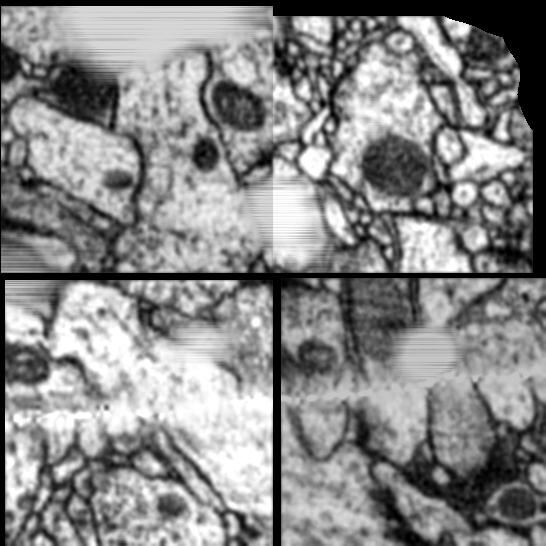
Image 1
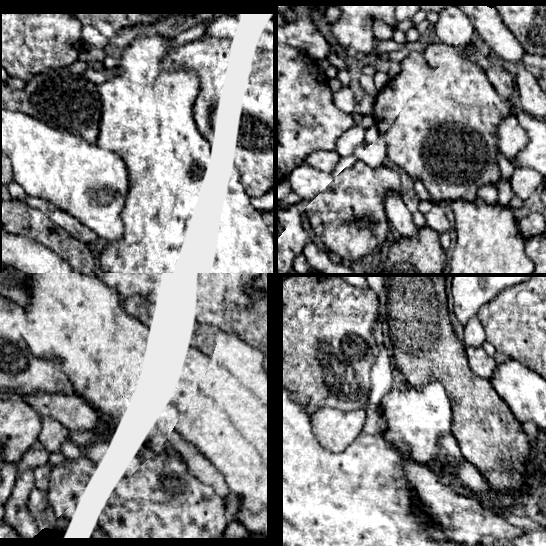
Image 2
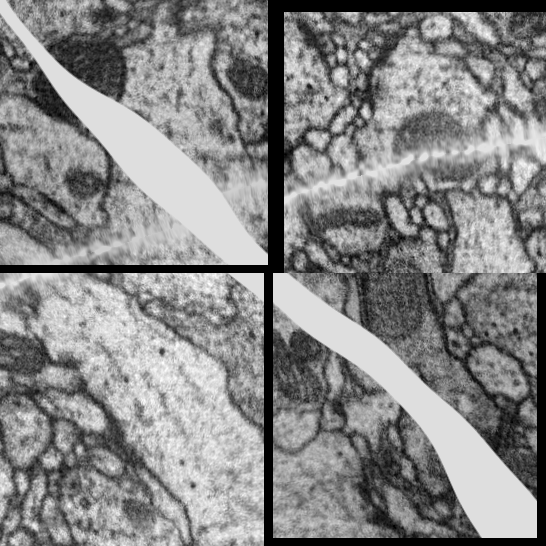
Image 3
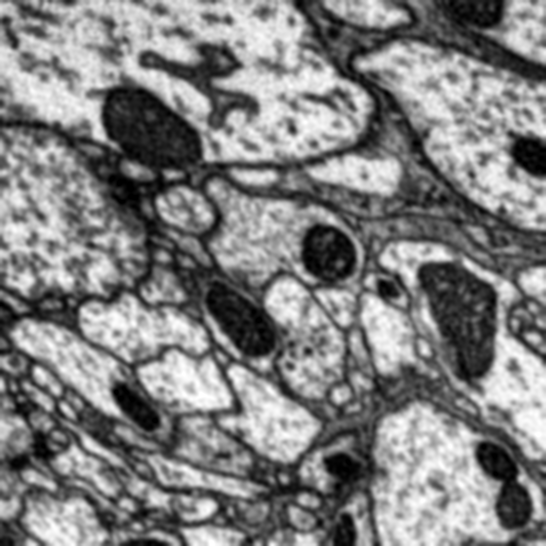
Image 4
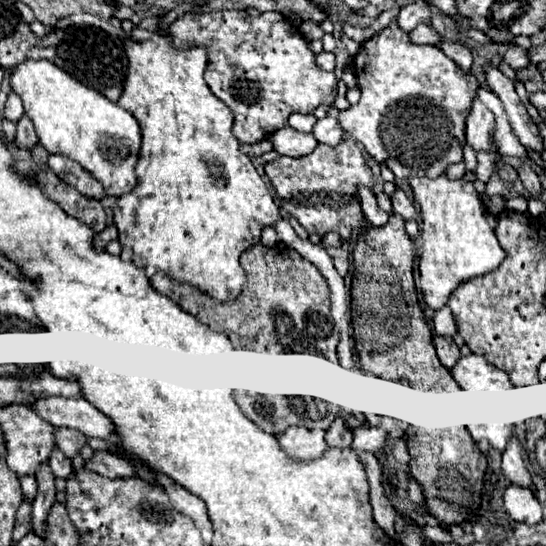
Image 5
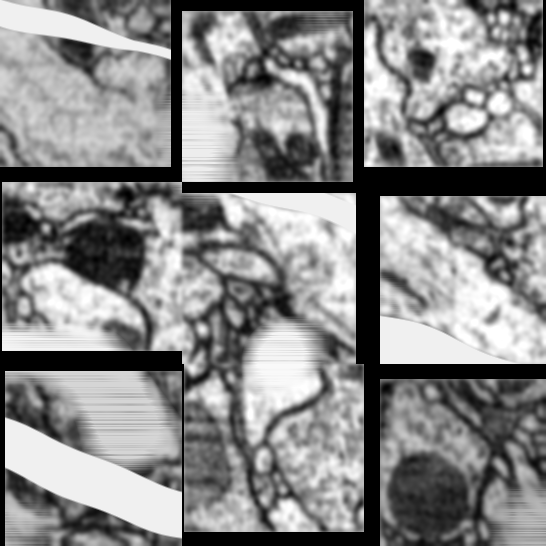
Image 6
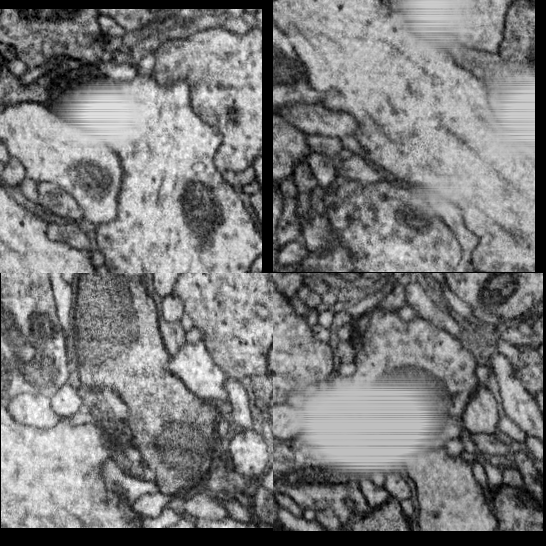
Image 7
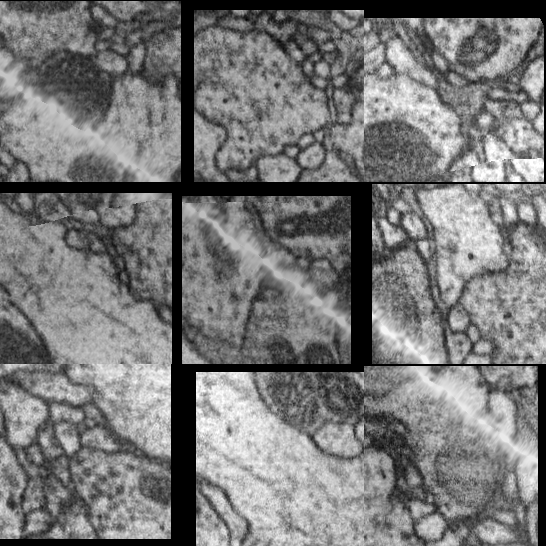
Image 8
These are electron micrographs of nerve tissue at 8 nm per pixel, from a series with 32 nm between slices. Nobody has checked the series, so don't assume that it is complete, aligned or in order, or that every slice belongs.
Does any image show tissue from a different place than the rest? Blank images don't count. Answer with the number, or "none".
4

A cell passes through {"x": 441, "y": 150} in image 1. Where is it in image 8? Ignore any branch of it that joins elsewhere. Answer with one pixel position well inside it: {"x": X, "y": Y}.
{"x": 490, "y": 168}

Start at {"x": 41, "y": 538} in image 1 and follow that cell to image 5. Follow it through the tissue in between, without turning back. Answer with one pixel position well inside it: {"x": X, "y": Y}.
{"x": 29, "y": 545}

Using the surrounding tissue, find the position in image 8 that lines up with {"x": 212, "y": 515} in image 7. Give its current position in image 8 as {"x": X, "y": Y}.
{"x": 495, "y": 538}

